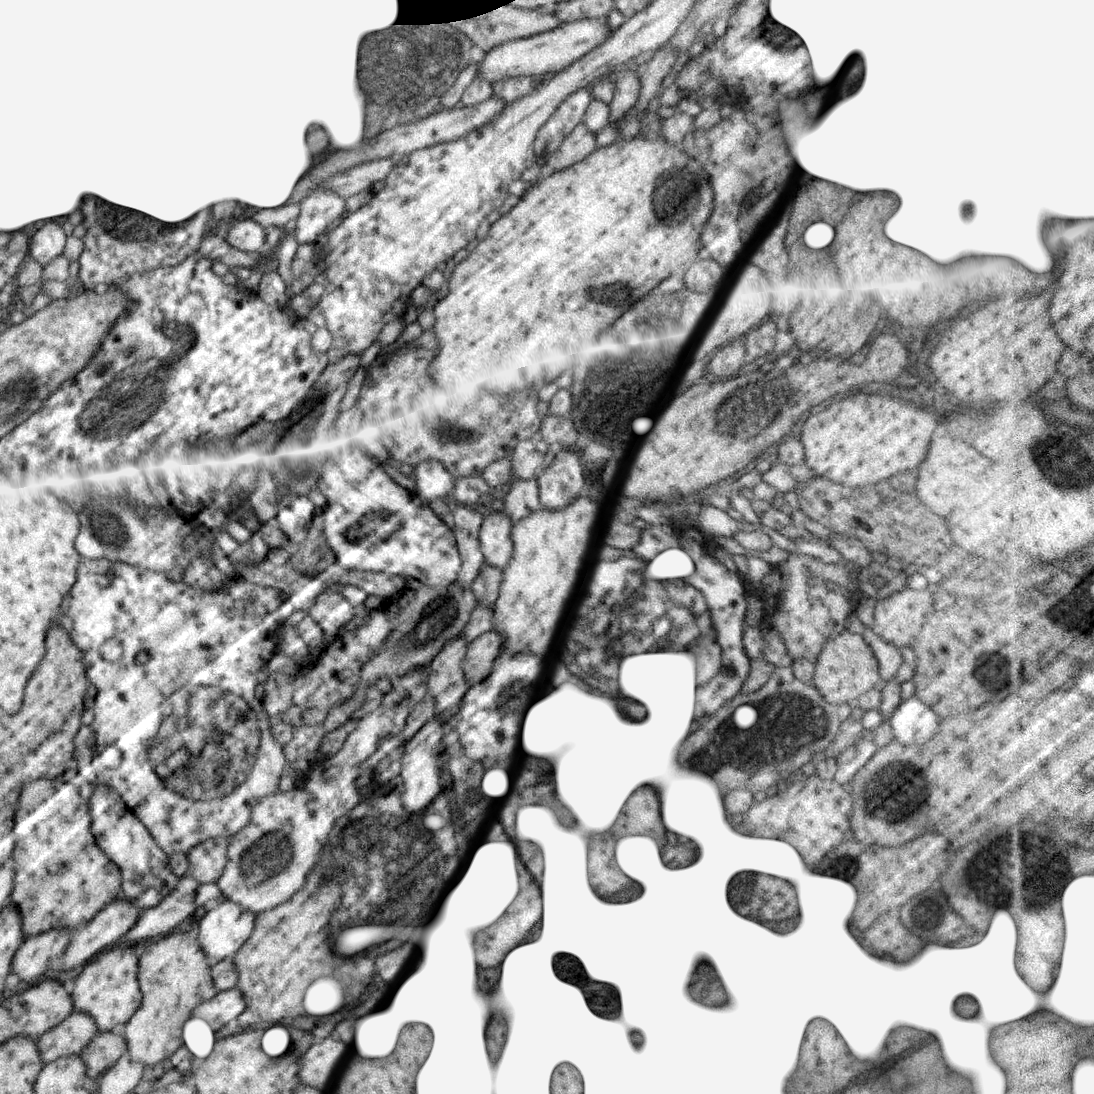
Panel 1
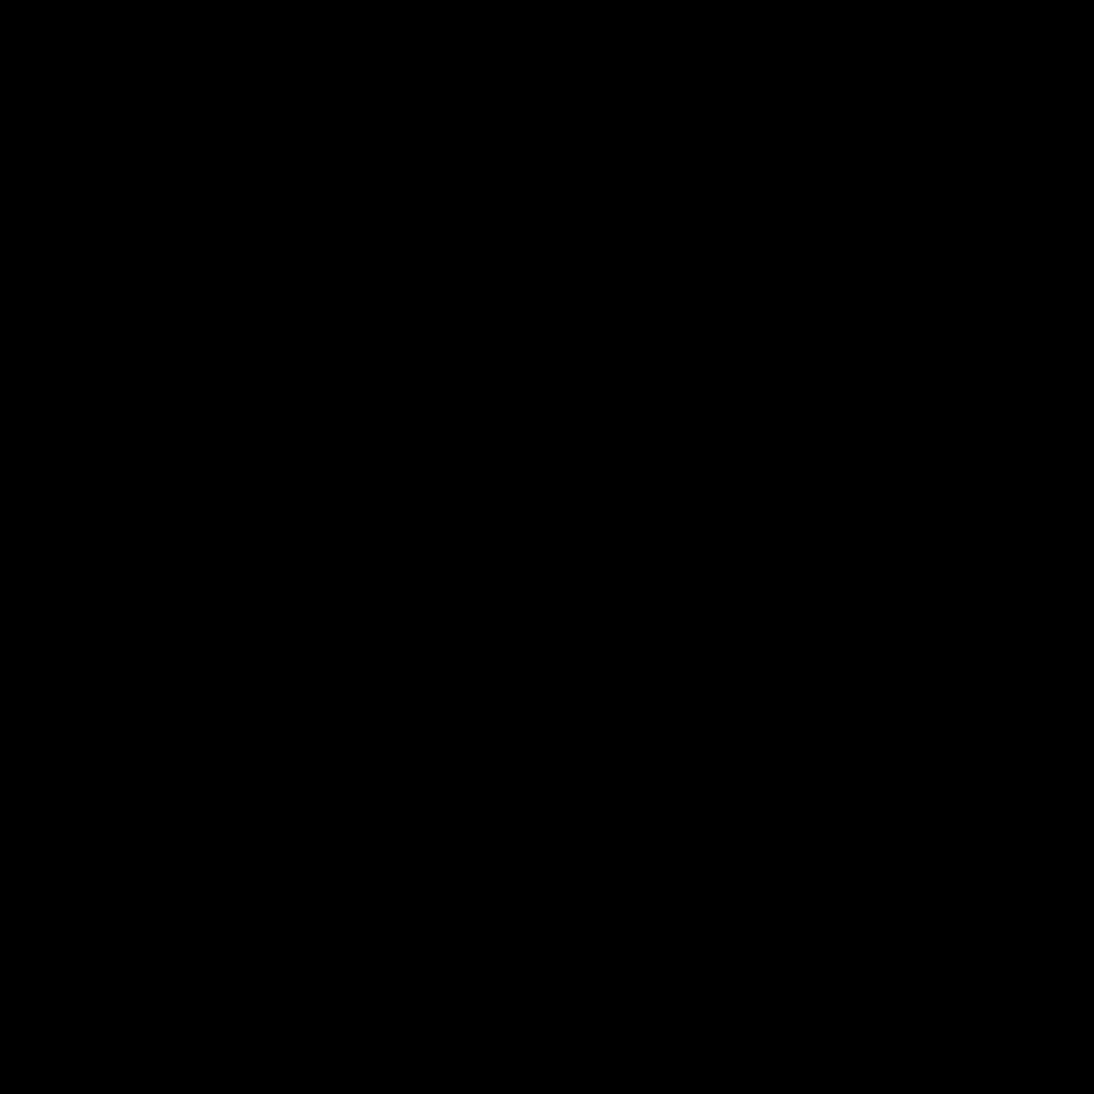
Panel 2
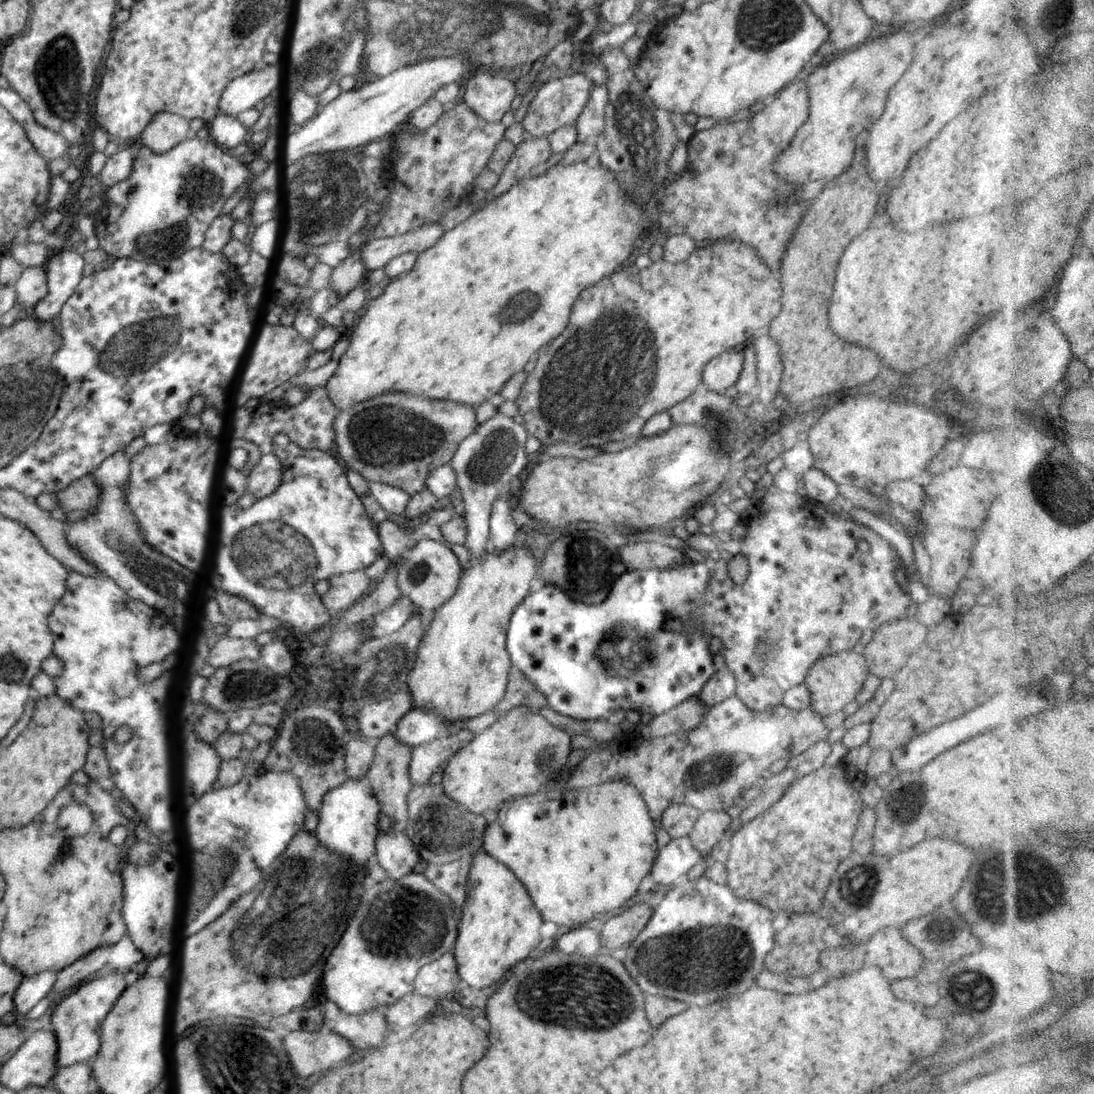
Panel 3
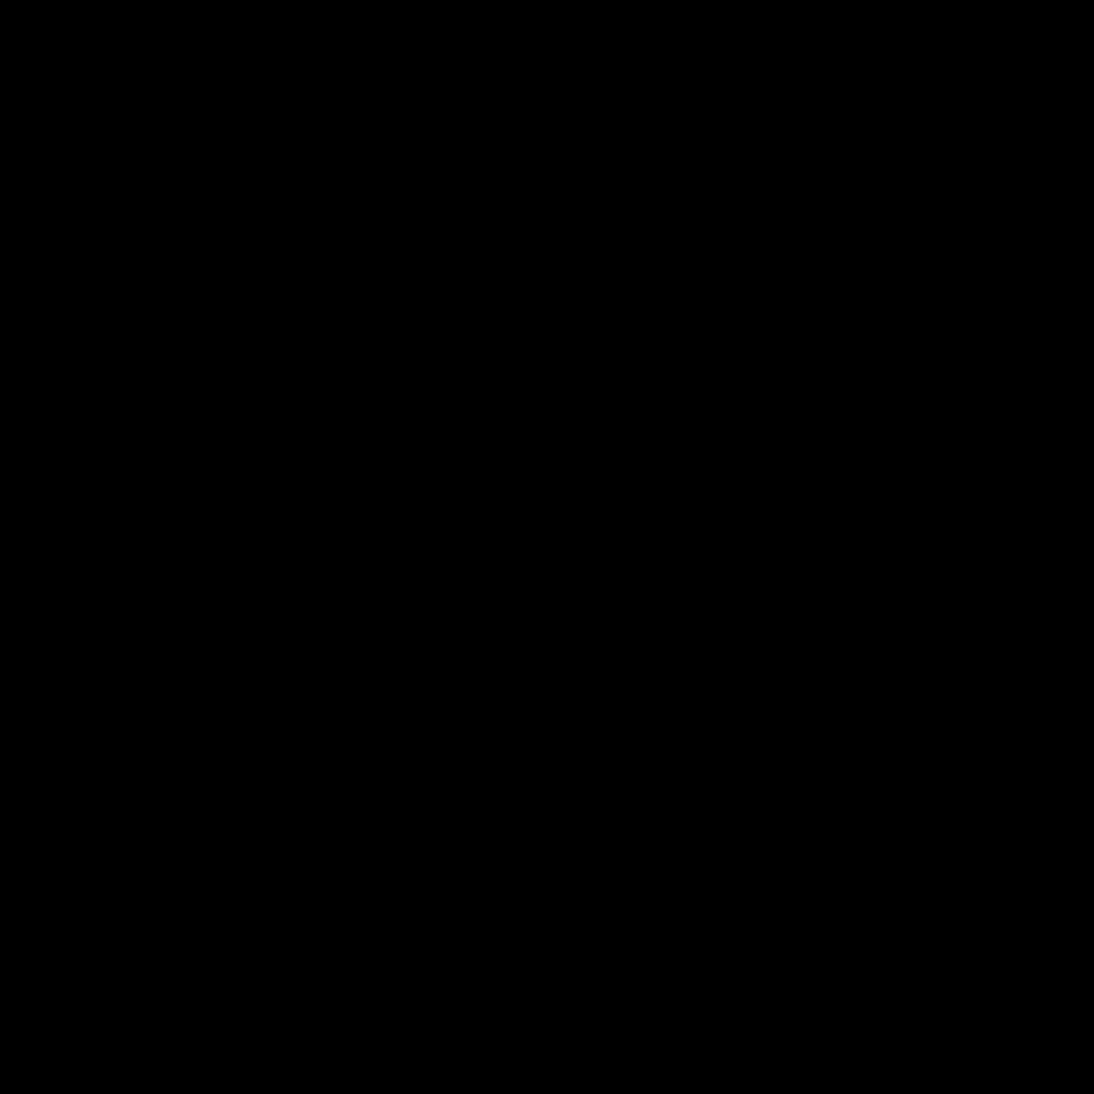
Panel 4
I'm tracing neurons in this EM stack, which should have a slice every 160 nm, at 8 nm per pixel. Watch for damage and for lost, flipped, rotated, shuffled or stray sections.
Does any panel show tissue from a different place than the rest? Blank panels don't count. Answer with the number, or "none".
none

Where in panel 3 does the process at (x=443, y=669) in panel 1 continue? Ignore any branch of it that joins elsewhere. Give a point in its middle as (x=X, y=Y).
(x=389, y=777)

